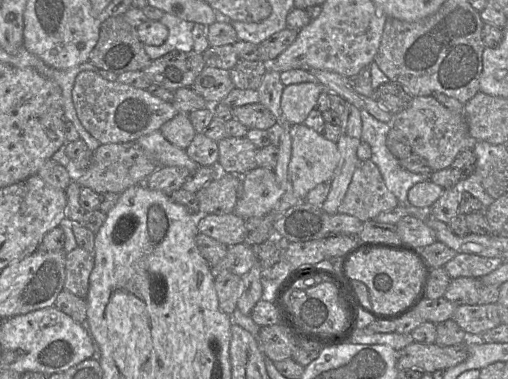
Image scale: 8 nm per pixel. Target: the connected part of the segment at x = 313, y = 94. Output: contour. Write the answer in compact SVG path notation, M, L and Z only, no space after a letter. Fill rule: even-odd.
M300 83L285 86L281 97L281 118L290 125L304 123L309 113L316 108L319 95L323 87L319 83Z

